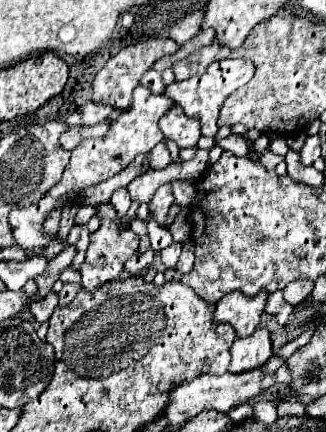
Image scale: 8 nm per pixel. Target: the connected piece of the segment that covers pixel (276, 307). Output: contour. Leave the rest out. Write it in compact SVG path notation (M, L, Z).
M282 292L270 294L268 300L266 300L264 310L266 310L270 316L274 316L276 322L282 324L282 326L288 322L288 318L290 318L290 314L292 314L292 306L282 298Z

